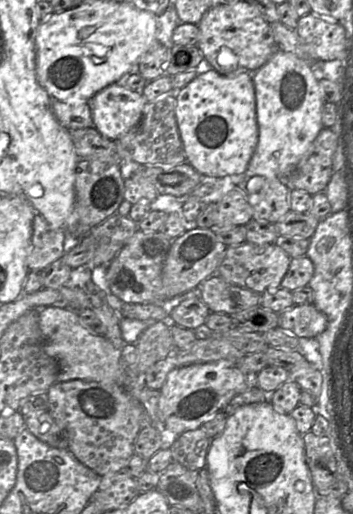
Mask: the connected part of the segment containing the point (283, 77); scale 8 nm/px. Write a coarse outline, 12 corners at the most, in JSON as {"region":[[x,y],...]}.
{"region":[[276,50],[252,72],[258,144],[245,176],[288,177],[322,128],[311,65]]}

